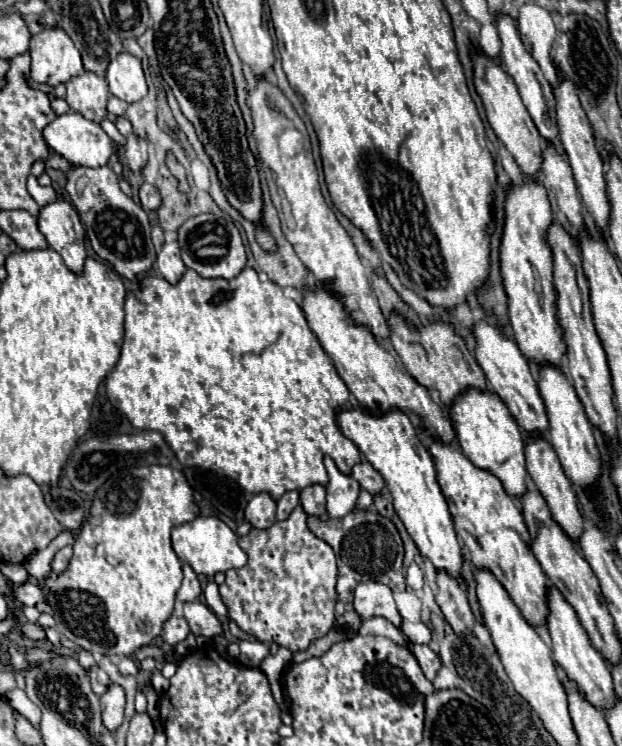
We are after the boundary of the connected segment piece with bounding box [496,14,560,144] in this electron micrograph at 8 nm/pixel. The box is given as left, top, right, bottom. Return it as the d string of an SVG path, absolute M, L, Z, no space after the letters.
M498 14L496 16L496 28L498 28L498 36L500 36L500 42L502 42L502 62L504 62L504 68L506 72L514 78L516 86L518 86L518 92L538 128L538 132L542 136L548 136L548 140L556 140L558 142L558 132L556 132L556 118L554 118L554 96L552 96L552 86L550 82L544 78L540 66L536 64L536 60L532 58L532 54L526 50L522 38L520 38L520 32L516 28L516 22L508 16L508 14Z

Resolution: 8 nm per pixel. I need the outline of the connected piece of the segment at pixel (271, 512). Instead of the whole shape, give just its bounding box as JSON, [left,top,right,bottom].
[244,492,276,528]

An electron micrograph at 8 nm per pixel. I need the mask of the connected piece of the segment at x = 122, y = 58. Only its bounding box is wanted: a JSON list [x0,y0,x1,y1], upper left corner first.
[106,52,148,104]

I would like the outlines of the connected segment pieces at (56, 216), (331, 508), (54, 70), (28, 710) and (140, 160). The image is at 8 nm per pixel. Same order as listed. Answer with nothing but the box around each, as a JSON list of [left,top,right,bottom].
[[38,200,86,272],[324,456,360,518],[30,28,82,86],[4,688,40,726],[124,136,148,174]]

